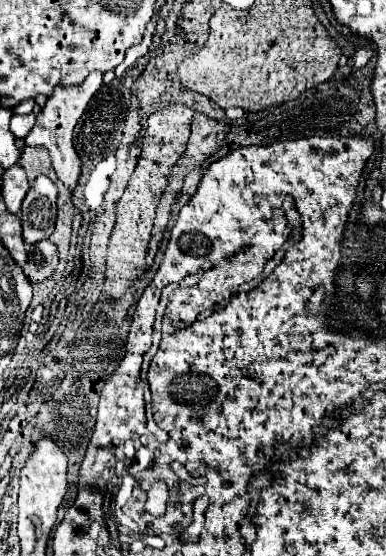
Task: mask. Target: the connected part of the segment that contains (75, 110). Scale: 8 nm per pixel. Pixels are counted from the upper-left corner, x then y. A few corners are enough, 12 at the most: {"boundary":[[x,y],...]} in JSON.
{"boundary":[[56,85],[26,145],[44,145],[58,179],[74,191],[80,157],[72,131],[102,85]]}

